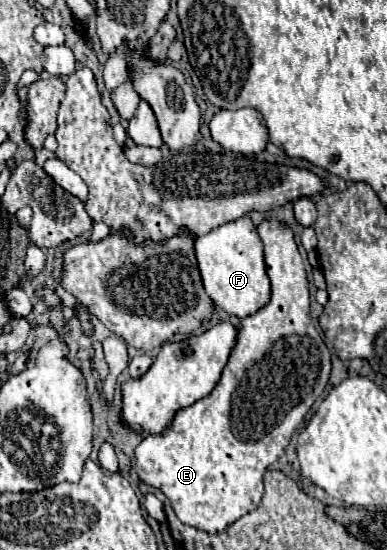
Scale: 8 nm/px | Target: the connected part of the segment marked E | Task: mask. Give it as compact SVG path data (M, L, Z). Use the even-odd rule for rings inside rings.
M263 221L259 225L259 235L265 243L265 265L271 279L269 303L241 319L237 343L215 389L191 407L181 409L163 437L147 435L135 447L135 471L139 479L163 491L181 523L205 533L221 533L239 517L257 509L263 495L265 469L285 453L293 431L323 393L331 371L331 353L311 325L309 283L293 231L279 221Z

